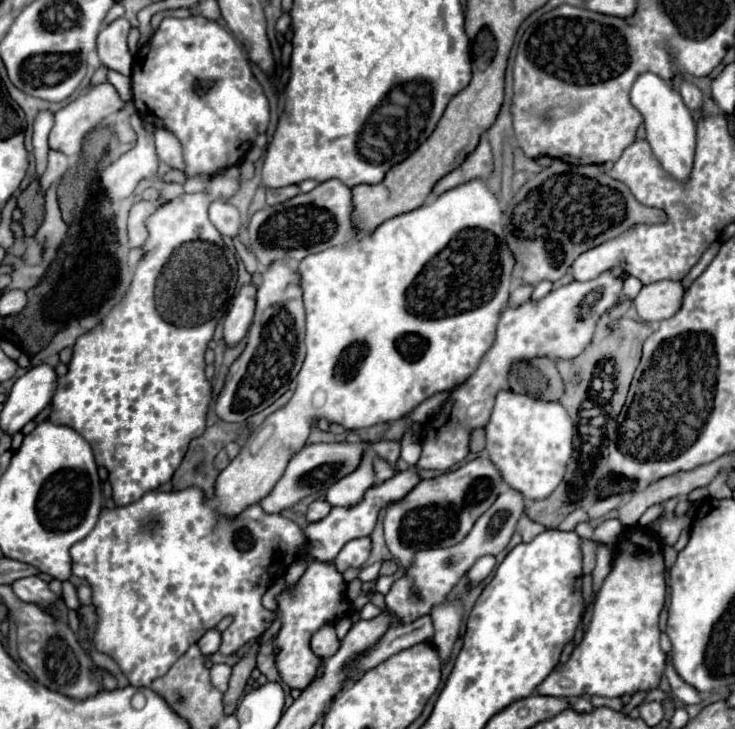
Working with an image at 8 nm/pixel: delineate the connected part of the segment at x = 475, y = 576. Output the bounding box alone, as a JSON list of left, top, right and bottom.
[466,556,496,588]

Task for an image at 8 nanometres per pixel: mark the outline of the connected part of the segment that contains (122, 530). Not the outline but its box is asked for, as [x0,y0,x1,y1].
[70,486,306,688]

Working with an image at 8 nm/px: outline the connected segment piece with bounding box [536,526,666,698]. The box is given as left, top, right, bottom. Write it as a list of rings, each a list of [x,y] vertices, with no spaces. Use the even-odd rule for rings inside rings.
[[[642,526],[626,528],[626,534],[620,538],[614,564],[610,574],[604,578],[600,590],[596,592],[596,600],[592,606],[590,624],[580,640],[580,644],[572,650],[568,660],[554,668],[550,676],[536,688],[536,694],[542,696],[556,696],[556,698],[574,698],[582,694],[596,694],[596,696],[624,696],[636,692],[650,692],[660,686],[660,678],[666,664],[666,654],[660,648],[660,628],[658,616],[664,608],[666,598],[666,582],[664,582],[664,554],[658,536],[648,532]]]

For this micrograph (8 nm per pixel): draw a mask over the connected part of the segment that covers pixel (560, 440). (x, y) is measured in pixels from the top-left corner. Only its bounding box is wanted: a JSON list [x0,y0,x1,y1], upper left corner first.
[486,390,576,500]

